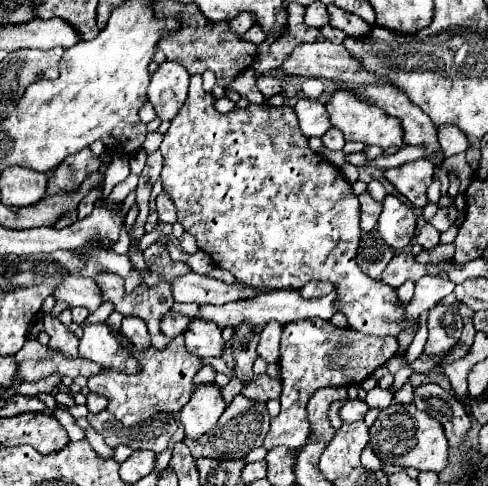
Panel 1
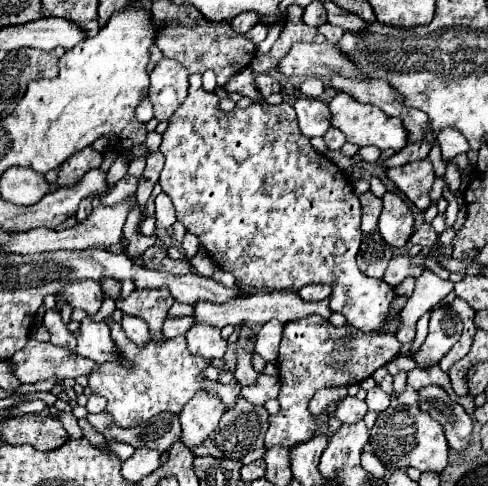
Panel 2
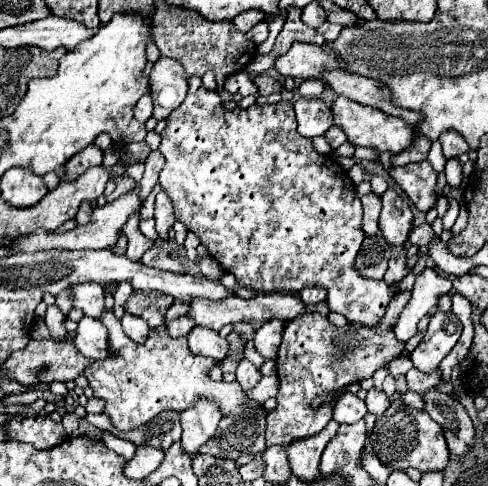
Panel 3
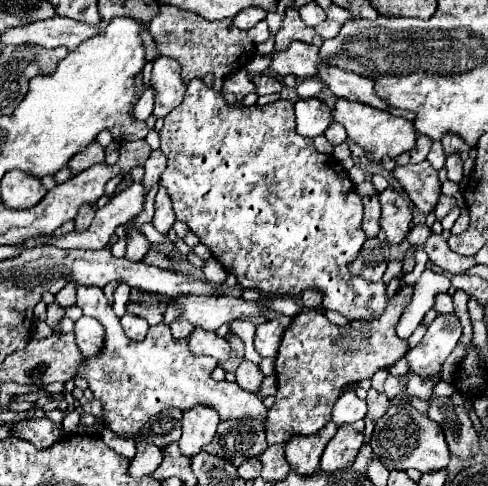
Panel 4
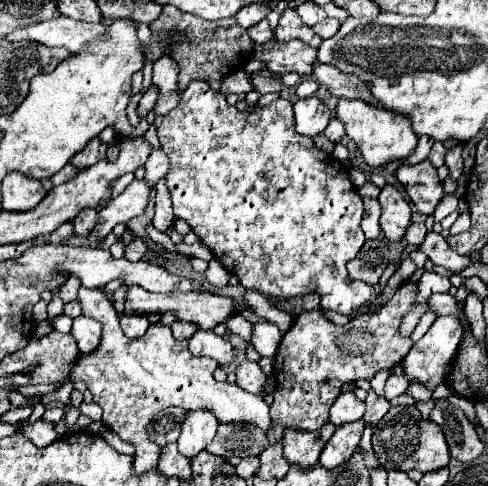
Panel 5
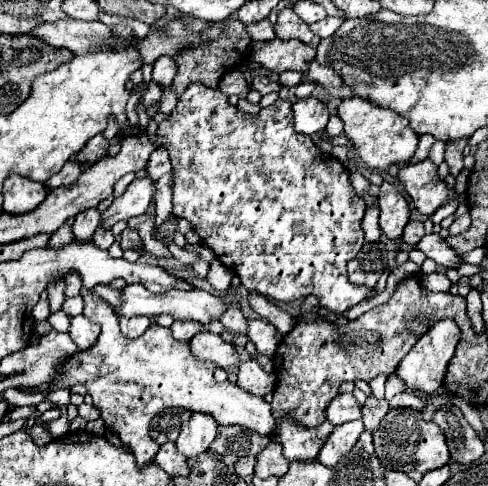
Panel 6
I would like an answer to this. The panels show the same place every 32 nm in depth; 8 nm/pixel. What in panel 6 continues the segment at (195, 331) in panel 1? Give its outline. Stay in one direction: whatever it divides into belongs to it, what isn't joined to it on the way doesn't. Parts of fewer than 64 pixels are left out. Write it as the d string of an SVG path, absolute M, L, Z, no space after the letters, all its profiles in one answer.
M198 332L192 340L190 340L190 348L192 354L200 360L212 360L216 362L216 366L228 368L228 366L236 366L238 364L238 354L236 348L228 342L222 340L222 336L212 334L212 332Z

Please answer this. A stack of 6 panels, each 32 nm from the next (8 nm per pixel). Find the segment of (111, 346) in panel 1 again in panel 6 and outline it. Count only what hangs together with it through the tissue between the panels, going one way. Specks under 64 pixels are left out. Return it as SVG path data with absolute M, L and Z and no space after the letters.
M80 314L80 316L72 318L68 334L78 344L80 350L88 350L88 348L92 348L92 344L96 344L96 336L100 334L100 326Z

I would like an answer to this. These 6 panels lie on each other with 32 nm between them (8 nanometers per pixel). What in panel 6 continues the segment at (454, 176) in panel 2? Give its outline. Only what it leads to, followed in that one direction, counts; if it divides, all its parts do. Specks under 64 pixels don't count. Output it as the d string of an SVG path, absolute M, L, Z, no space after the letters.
M456 140L456 142L448 144L448 148L446 148L446 164L448 164L452 176L458 176L464 168L463 150L466 144L468 144L468 140Z

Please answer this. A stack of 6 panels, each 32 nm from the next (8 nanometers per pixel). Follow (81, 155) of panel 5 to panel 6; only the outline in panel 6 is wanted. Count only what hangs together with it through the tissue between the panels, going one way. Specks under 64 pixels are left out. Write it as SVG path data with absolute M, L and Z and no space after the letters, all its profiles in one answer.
M98 134L98 136L94 136L92 140L88 140L88 144L74 156L74 162L78 162L78 164L94 164L94 162L98 162L100 158L104 158L106 156L106 150L108 150L108 140L102 136L102 134Z

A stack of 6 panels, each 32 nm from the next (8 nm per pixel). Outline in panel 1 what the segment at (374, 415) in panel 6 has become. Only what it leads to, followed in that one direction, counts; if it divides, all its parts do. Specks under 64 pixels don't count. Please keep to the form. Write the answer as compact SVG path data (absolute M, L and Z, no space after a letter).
M380 386L372 388L366 396L366 404L370 408L388 408L388 404L392 403L392 392L390 390L382 390Z

